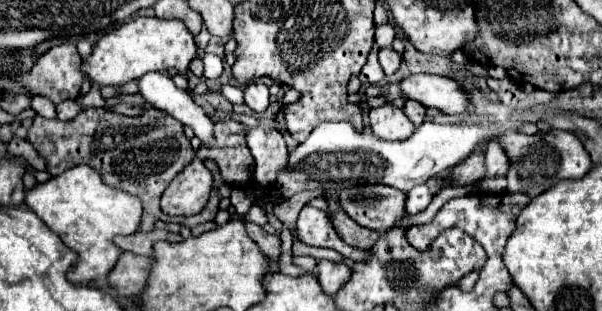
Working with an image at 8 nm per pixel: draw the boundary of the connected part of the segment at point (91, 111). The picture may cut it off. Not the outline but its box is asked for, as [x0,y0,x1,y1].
[28,94,224,230]

